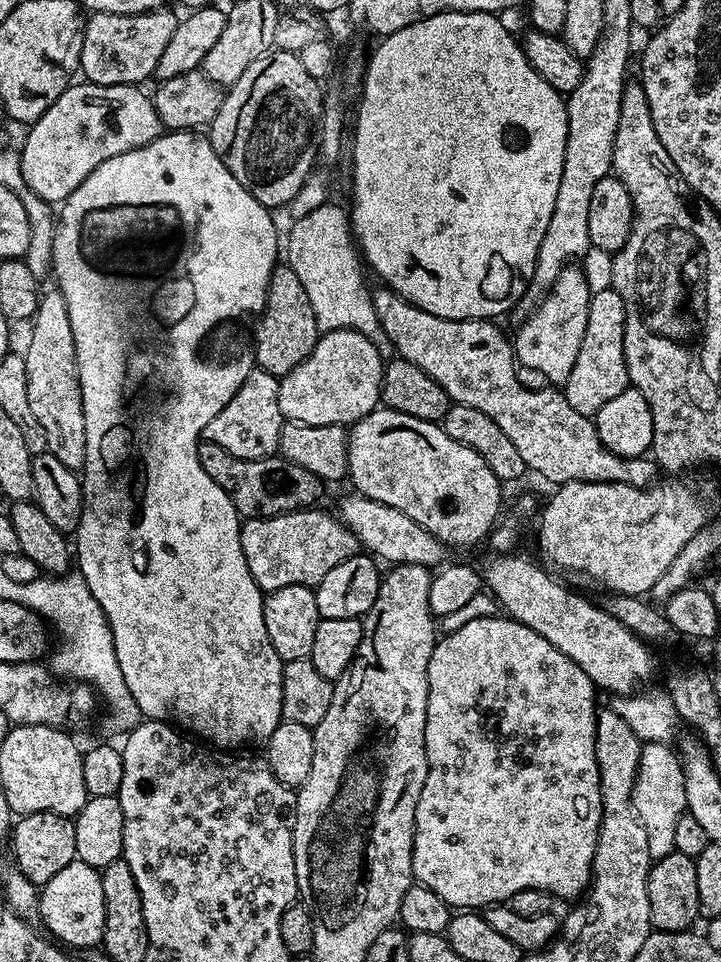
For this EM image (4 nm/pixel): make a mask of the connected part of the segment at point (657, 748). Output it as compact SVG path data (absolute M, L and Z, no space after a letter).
M645 743L640 749L636 781L633 784L632 808L646 830L646 842L653 858L676 851L674 826L687 806L681 757L670 749L667 743Z

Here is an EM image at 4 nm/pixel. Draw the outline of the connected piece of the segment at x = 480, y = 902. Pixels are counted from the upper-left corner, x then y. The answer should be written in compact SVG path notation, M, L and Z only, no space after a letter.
M497 614L474 618L466 626L462 626L460 630L441 635L437 639L434 650L430 654L430 666L428 667L426 742L424 743L426 746L426 758L428 759L428 773L426 774L426 782L422 786L422 794L416 803L416 813L414 814L416 829L412 839L412 875L415 883L434 890L434 894L438 894L438 898L445 900L449 908L453 910L483 910L491 905L506 902L511 896L518 894L518 890L530 890L531 888L549 892L554 898L560 899L561 896L562 899L568 900L567 902L583 897L584 893L588 891L588 885L592 878L592 863L594 862L596 843L600 833L600 820L604 817L604 803L600 793L600 775L598 774L598 758L596 757L596 714L598 711L596 695L598 695L596 685L588 677L586 670L582 670L582 666L578 666L578 662L566 658L566 654L562 654L562 650L558 650L558 646L550 646L550 642L546 642L546 638L542 638L542 634L530 630L530 626L522 626L517 620L513 620L507 615Z

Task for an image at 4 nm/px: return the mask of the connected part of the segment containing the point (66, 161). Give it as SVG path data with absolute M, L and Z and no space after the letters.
M73 82L68 89L27 129L24 149L19 149L21 174L24 187L32 191L37 201L45 205L56 206L68 199L69 194L87 178L102 162L118 154L126 154L135 148L146 146L162 135L162 125L152 105L151 95L139 87L130 84L102 86L87 82Z

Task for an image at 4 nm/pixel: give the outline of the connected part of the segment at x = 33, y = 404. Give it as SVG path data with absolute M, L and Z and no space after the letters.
M52 286L40 298L40 305L30 321L32 337L28 349L22 352L22 363L26 374L26 398L30 398L30 411L40 420L46 430L48 451L62 462L62 466L73 470L84 467L86 458L86 418L82 410L82 390L76 365L74 330L70 326L70 314L66 310L66 298L59 288Z

